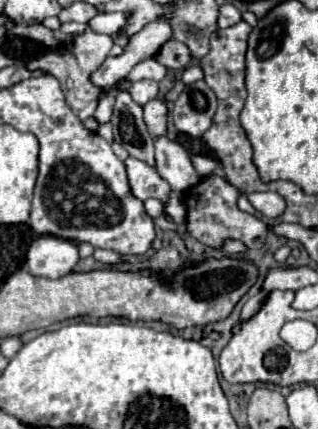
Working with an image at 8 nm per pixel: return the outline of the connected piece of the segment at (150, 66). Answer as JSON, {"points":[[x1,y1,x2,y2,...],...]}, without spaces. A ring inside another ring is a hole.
{"points":[[145,59,141,63,137,63,131,73,127,75,131,81,139,81,139,79,153,79,153,81,161,81,165,77,167,71,163,71,165,67,157,61,157,59]]}

